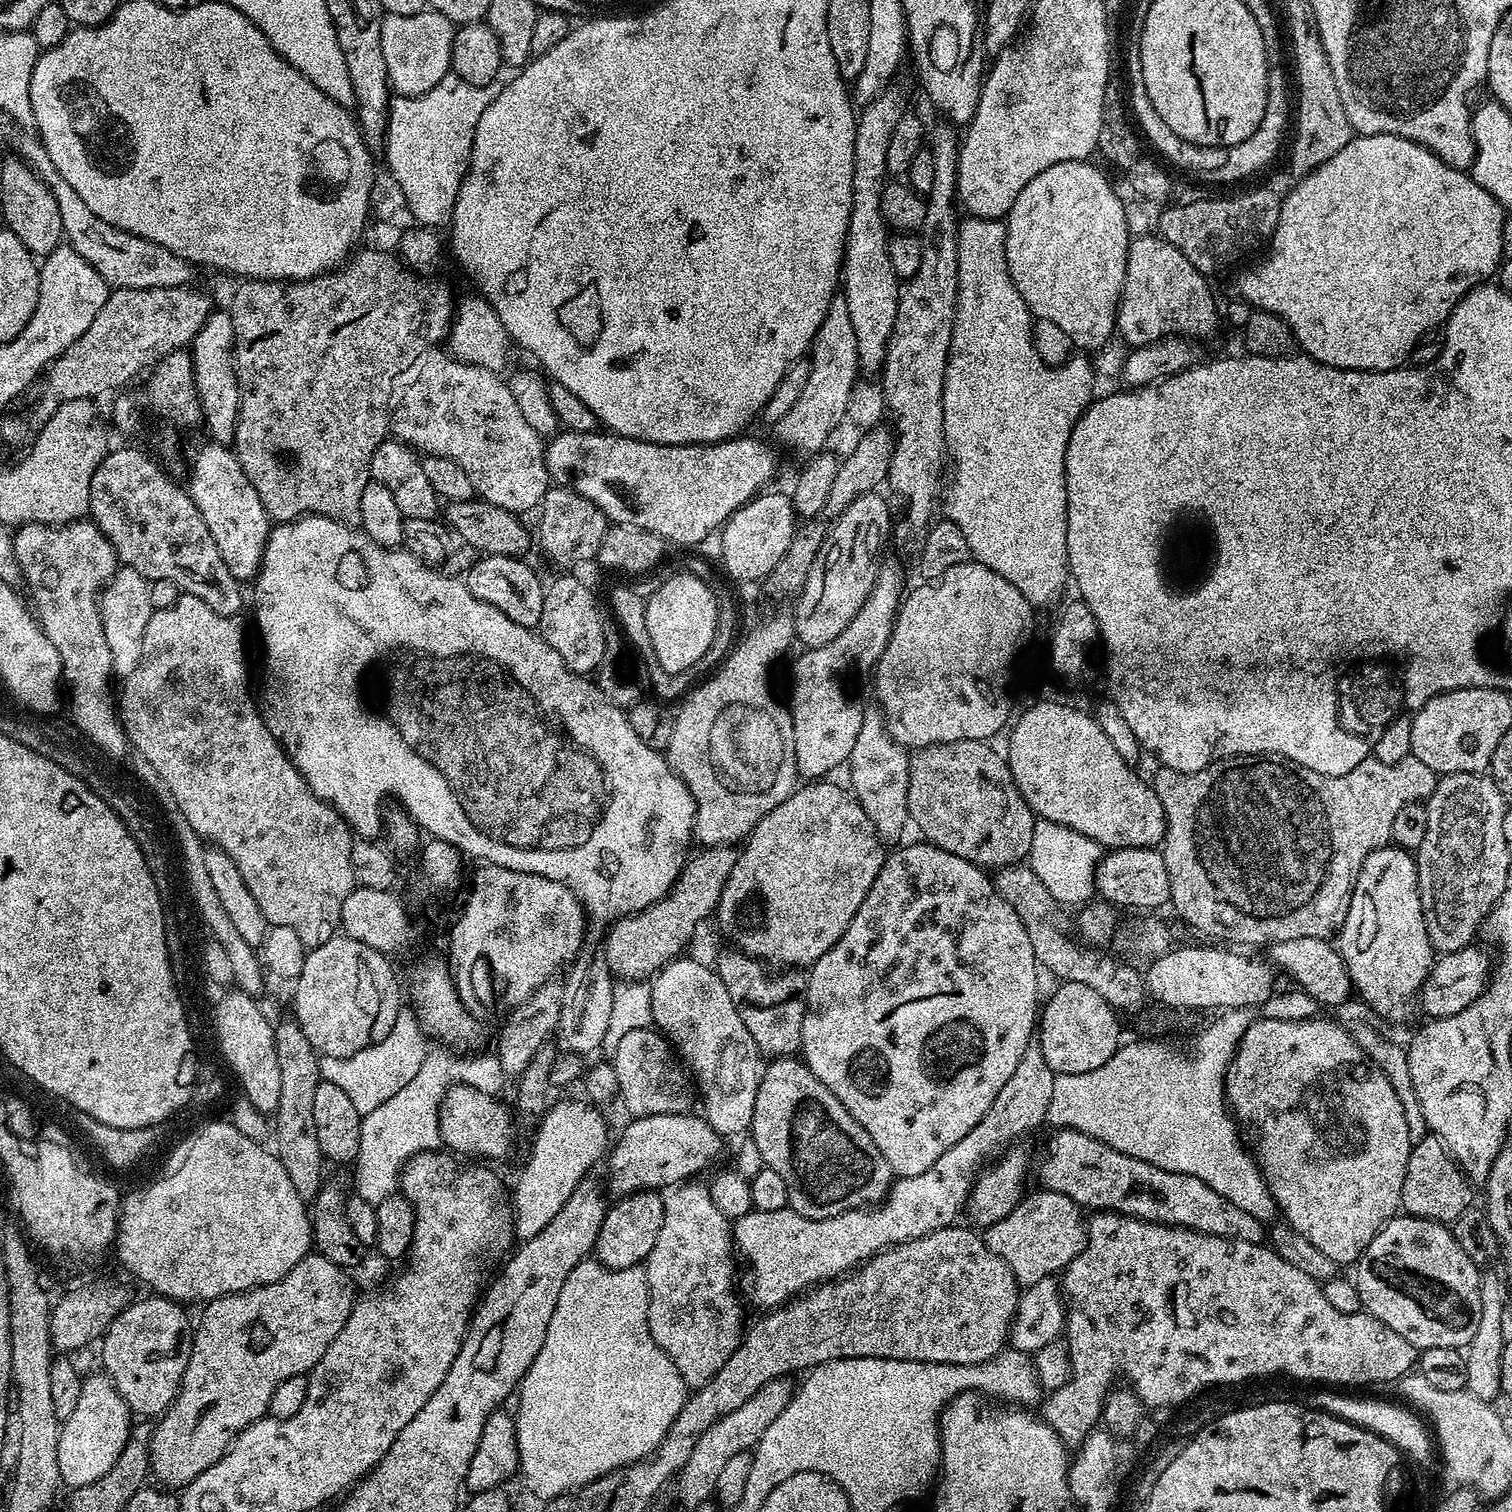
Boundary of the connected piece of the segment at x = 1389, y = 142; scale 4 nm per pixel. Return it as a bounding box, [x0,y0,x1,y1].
[1235,134,1506,372]

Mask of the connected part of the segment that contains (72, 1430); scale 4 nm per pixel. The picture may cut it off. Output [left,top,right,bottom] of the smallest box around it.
[58,1374,134,1490]

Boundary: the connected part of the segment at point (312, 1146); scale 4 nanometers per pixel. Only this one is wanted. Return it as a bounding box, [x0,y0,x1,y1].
[274,1018,326,1198]

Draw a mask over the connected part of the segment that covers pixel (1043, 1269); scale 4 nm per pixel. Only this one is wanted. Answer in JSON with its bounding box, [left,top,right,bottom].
[984,1189,1087,1288]

